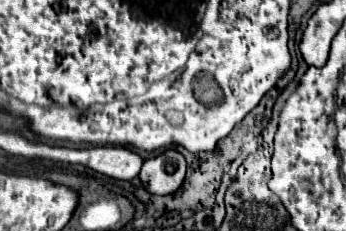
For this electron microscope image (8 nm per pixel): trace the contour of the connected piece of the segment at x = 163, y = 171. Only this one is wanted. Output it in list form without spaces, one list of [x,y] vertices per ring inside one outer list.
[[[164,151],[154,159],[144,161],[140,169],[142,187],[152,195],[170,195],[174,193],[186,175],[186,161],[178,151]]]

